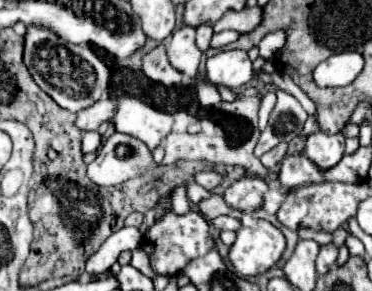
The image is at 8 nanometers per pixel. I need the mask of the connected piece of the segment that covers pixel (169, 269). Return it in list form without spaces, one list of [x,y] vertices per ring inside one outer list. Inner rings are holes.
[[[191,211],[187,215],[175,215],[175,213],[165,213],[163,219],[159,219],[143,237],[141,247],[145,249],[145,253],[151,259],[151,267],[155,273],[159,275],[177,275],[181,273],[181,269],[195,257],[205,255],[209,249],[215,247],[215,239],[209,233],[209,223],[205,221],[205,217],[201,217],[201,213]]]

